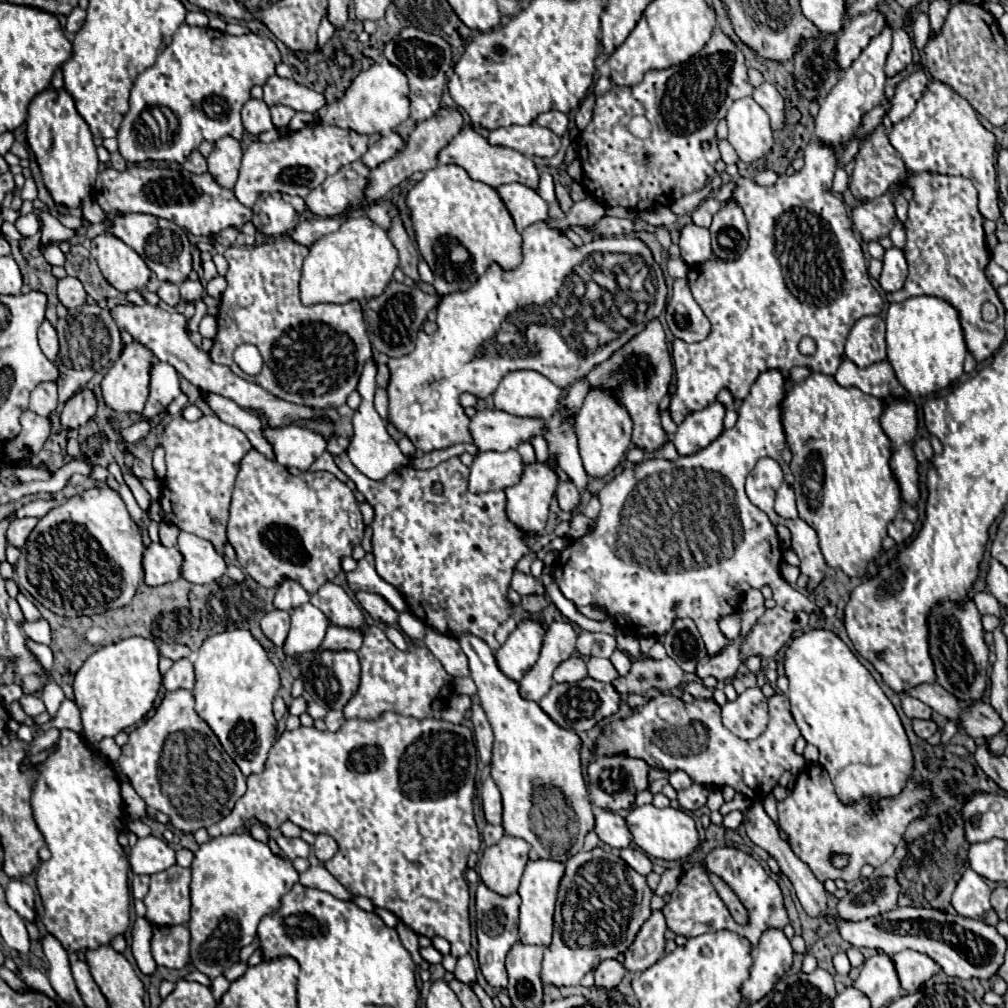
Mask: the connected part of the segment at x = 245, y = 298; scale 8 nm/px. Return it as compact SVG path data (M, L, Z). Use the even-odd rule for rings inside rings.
M290 236L262 246L230 246L224 252L228 260L228 286L220 300L218 334L210 358L218 364L228 364L240 378L260 384L282 400L316 410L340 408L346 404L348 394L356 390L364 362L372 358L370 340L360 302L300 304L300 258L306 256L308 248L294 244ZM240 344L258 346L264 360L258 376L248 376L234 364L232 352Z

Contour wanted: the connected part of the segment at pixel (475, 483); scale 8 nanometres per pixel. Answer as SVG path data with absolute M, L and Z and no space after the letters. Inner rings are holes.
M516 450L480 452L470 466L470 492L506 490L516 486L522 478L522 458Z

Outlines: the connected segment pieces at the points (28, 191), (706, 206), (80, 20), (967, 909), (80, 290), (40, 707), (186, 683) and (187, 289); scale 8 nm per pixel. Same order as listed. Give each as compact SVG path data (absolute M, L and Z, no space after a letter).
M24 168L22 176L26 178L24 188L22 188L22 198L24 198L24 200L34 200L34 198L36 198L36 184L34 184L34 180L32 180L30 170L28 170L28 168Z
M706 198L692 214L692 221L705 228L709 228L714 212L718 212L726 202L720 202L718 198Z
M74 8L70 14L68 14L68 22L66 22L66 30L70 32L70 34L74 34L74 32L78 32L80 28L82 28L82 24L84 24L84 18L86 18L86 12L82 10L82 8Z
M968 868L954 890L952 906L960 916L982 920L992 910L990 888L986 880Z
M66 276L58 282L58 298L66 308L80 308L86 302L86 290L78 278Z
M24 694L24 696L20 698L20 704L22 704L26 716L32 716L32 718L38 716L38 714L42 714L42 712L46 712L44 702L42 702L38 696L34 696L34 694Z
M188 658L176 660L172 664L172 668L164 674L164 686L166 686L166 690L178 690L178 688L192 690L194 688L194 668L192 668L192 662Z
M186 280L180 284L180 298L182 302L196 302L196 300L202 300L202 294L204 294L204 286L196 280Z

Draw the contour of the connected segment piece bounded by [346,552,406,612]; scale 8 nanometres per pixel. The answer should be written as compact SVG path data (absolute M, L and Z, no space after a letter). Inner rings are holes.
M368 552L362 560L358 560L356 570L346 572L346 582L352 590L366 590L380 594L396 612L406 612L406 602L402 600L400 592L394 592L390 584L386 584L378 572L374 572L374 556Z

